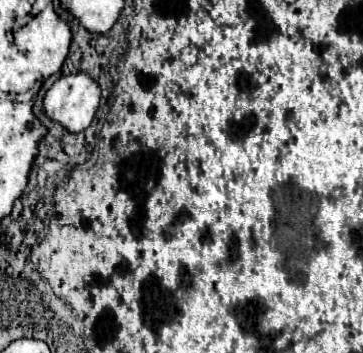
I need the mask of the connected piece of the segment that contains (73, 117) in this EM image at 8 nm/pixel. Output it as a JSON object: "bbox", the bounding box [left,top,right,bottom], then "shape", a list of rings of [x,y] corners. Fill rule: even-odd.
{"bbox":[45,71,101,131],"shape":[[[85,71],[63,75],[45,95],[45,113],[67,131],[87,129],[99,109],[101,87]]]}

